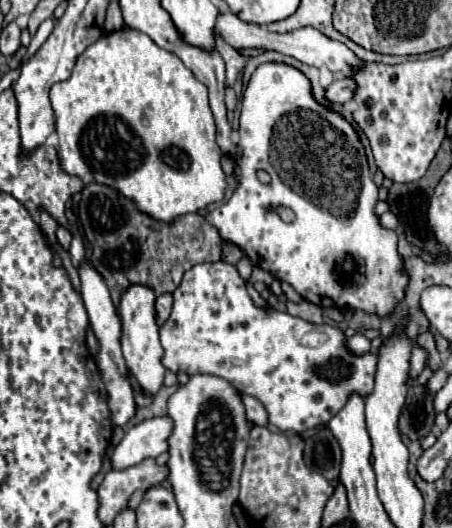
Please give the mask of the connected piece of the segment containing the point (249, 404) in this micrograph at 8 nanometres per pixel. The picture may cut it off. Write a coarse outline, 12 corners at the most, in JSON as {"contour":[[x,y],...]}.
{"contour":[[242,395],[246,417],[254,425],[268,425],[264,405],[250,395]]}

